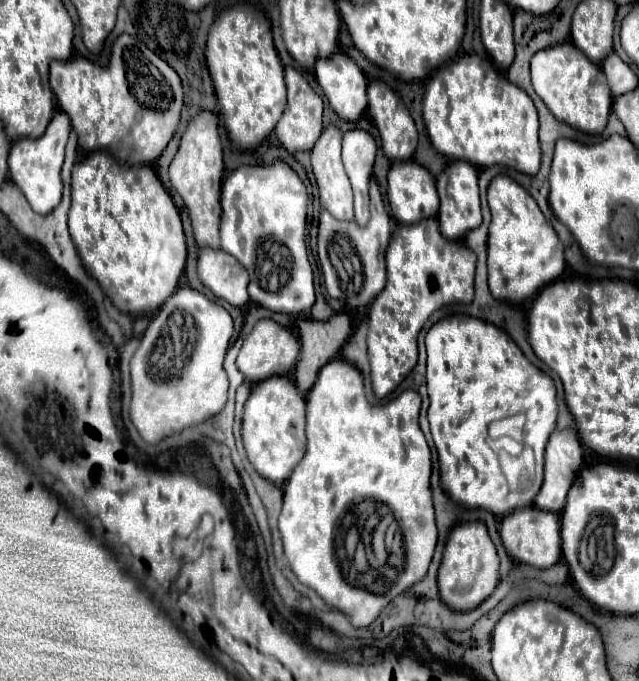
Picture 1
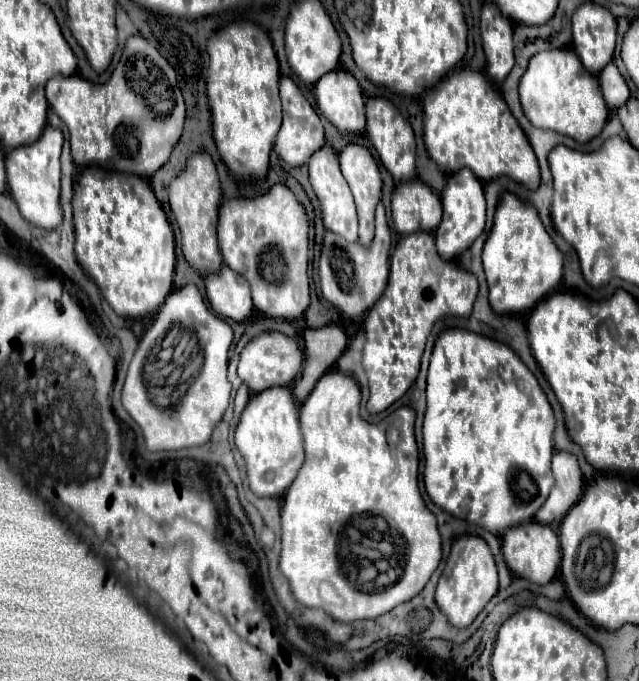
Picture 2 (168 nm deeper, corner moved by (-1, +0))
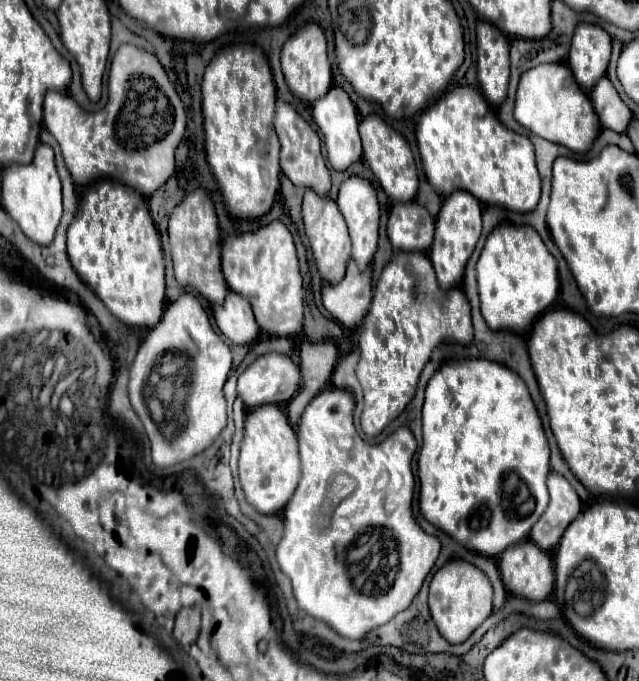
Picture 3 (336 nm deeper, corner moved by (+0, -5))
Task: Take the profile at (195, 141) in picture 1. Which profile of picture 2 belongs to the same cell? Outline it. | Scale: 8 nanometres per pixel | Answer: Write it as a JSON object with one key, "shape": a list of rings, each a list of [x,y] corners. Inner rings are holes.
{"shape":[[[194,153],[194,157],[188,159],[186,169],[170,183],[170,207],[182,231],[182,251],[188,263],[202,275],[218,271],[222,265],[222,253],[216,241],[220,201],[222,201],[220,181],[212,157],[208,153]]]}

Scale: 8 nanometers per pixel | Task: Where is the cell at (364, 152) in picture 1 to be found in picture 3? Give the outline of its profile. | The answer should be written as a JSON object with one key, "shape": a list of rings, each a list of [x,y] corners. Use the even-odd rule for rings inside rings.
{"shape":[[[351,176],[339,188],[337,206],[339,206],[341,216],[345,218],[345,224],[349,230],[351,258],[357,262],[359,270],[367,270],[373,260],[373,254],[377,250],[377,238],[379,238],[379,204],[377,204],[375,188],[365,178]]]}

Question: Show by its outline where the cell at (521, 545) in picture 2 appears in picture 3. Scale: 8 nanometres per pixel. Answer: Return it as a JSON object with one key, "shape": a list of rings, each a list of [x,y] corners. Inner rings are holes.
{"shape":[[[521,540],[519,544],[509,546],[499,556],[499,572],[501,572],[501,580],[507,588],[507,592],[513,596],[519,596],[519,598],[525,598],[531,602],[541,602],[541,600],[547,600],[553,592],[553,584],[555,584],[553,560],[547,552],[543,552],[531,540]]]}

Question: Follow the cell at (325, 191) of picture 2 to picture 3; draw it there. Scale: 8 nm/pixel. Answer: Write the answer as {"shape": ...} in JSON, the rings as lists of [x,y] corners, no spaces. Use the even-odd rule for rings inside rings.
{"shape":[[[305,190],[303,196],[303,208],[301,208],[301,218],[305,226],[305,236],[309,240],[309,248],[313,252],[313,260],[317,266],[317,272],[321,276],[321,284],[337,284],[347,268],[347,262],[351,258],[351,242],[347,234],[345,220],[337,208],[335,200],[329,200],[327,196],[321,198],[313,190]]]}

